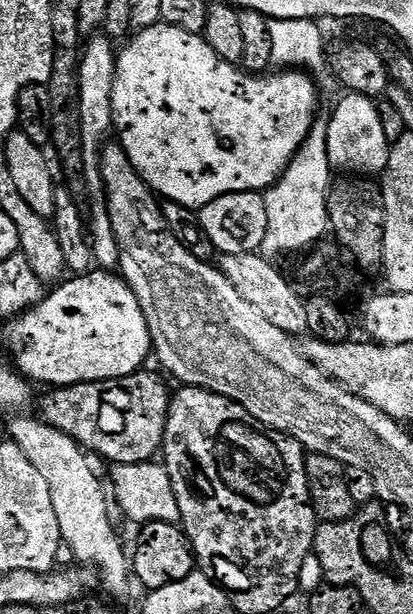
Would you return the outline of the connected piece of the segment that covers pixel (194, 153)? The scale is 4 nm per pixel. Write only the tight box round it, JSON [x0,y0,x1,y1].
[112,22,317,209]

